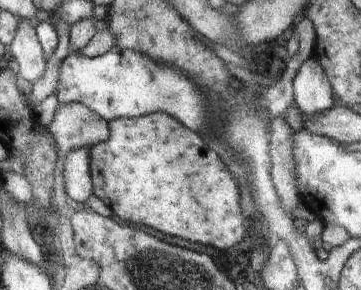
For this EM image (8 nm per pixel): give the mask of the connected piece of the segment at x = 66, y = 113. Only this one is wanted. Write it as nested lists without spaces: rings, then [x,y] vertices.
[[[74,102],[59,105],[48,128],[63,156],[73,149],[104,143],[110,135],[105,119],[85,105]]]

